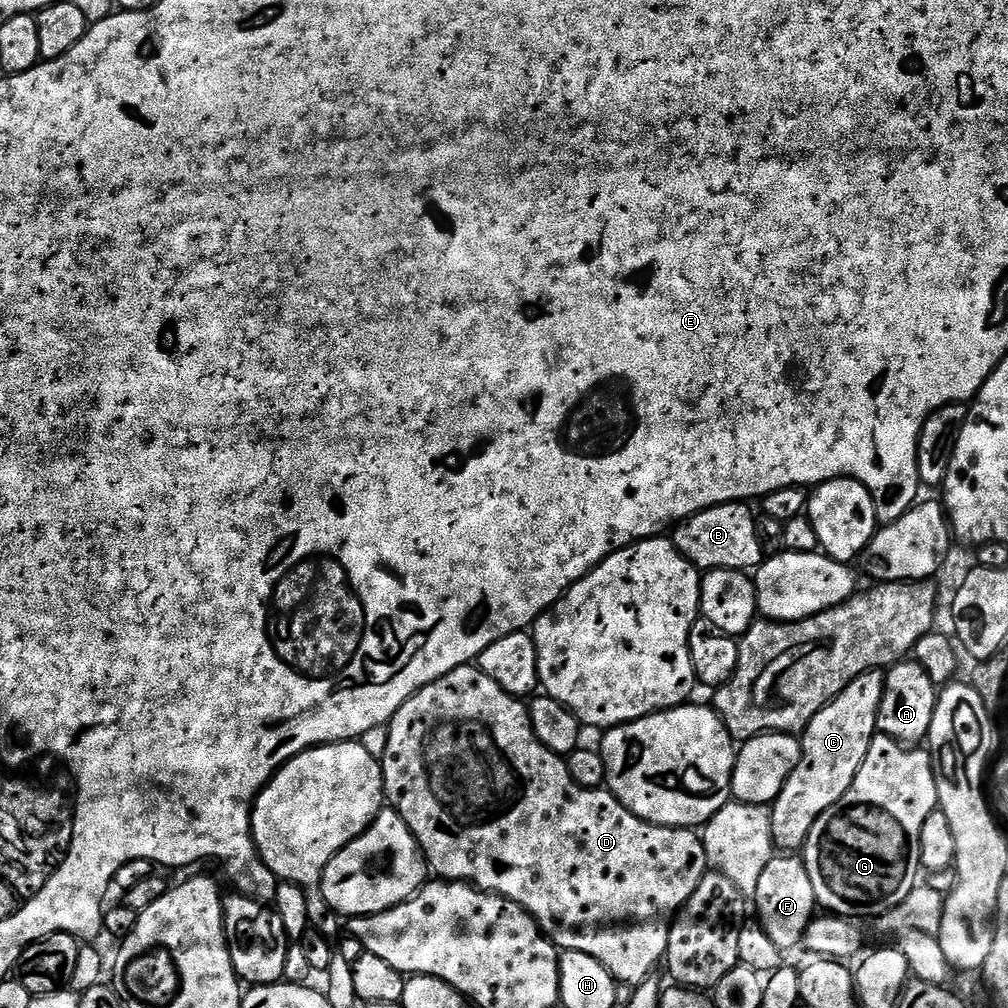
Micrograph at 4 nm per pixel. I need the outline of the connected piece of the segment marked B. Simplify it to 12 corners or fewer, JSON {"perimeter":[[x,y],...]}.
{"perimeter":[[747,503],[716,504],[675,529],[701,570],[765,563]]}

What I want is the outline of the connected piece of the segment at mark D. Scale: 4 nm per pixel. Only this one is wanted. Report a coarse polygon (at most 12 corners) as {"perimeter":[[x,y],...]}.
{"perimeter":[[479,667],[388,724],[427,867],[621,985],[709,872]]}

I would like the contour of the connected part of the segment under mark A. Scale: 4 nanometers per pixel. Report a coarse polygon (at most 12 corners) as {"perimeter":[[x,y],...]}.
{"perimeter":[[915,659],[887,669],[879,735],[927,741],[938,685]]}

